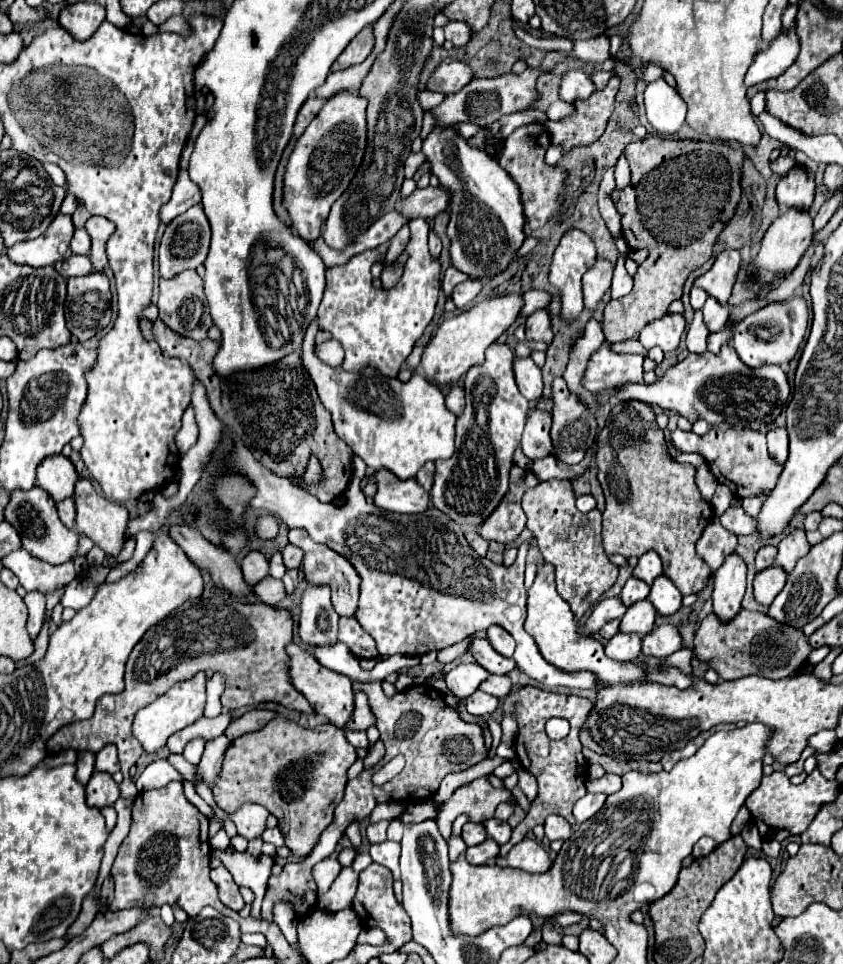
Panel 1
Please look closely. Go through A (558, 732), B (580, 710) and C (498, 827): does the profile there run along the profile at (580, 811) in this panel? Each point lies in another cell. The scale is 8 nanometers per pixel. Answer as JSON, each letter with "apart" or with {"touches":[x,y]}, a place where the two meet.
{"A":"apart","B":{"touches":[573,807]},"C":"apart"}

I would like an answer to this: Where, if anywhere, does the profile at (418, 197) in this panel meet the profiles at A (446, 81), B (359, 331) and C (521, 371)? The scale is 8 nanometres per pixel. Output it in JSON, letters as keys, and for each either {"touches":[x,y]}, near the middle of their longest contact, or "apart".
{"A":"apart","B":{"touches":[416,218]},"C":"apart"}

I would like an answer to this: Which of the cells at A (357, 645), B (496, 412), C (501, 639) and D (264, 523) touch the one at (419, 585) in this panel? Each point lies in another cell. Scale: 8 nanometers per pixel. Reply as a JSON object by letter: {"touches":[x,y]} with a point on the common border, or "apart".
{"A":{"touches":[368,633]},"B":{"touches":[447,515]},"C":{"touches":[507,632]},"D":{"touches":[271,514]}}

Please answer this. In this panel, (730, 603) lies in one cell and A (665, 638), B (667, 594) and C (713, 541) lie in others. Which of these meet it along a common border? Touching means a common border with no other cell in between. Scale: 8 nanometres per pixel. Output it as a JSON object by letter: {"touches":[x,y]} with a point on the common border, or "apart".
{"A":"apart","B":"apart","C":{"touches":[722,560]}}

